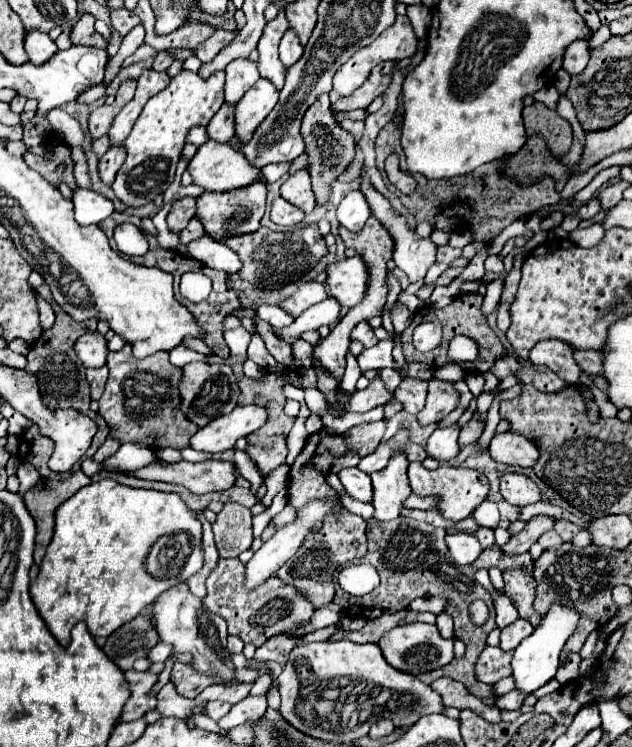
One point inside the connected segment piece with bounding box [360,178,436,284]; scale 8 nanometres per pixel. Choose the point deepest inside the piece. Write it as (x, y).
(414, 255)

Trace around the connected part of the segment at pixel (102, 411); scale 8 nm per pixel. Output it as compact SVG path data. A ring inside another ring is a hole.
M126 344L122 350L108 354L108 368L110 376L102 398L98 400L98 414L106 420L112 438L120 444L138 442L150 450L160 446L184 450L190 446L190 438L196 434L198 426L180 410L182 368L170 364L168 352L136 358L132 354L132 344Z

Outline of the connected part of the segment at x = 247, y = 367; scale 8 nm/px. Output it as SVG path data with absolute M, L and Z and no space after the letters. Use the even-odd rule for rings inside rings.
M246 360L246 362L244 362L244 374L246 374L248 378L260 380L260 378L264 378L264 376L266 376L266 370L264 370L264 368L260 368L258 364L254 364L252 360Z

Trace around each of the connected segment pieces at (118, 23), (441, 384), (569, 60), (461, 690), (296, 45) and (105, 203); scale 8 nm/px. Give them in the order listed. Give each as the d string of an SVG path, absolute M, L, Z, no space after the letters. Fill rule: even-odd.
M116 8L116 10L110 10L110 26L114 30L120 32L120 36L126 36L136 24L140 24L140 18L126 10L126 8Z
M430 378L426 406L416 414L416 418L420 424L430 424L430 422L436 424L452 410L456 410L458 404L460 404L460 392L454 388L454 382Z
M574 40L564 54L564 68L570 74L580 74L580 70L586 68L590 60L590 50L588 50L588 40Z
M438 678L430 686L442 696L444 706L454 706L458 710L472 708L476 714L484 716L484 720L488 720L488 722L500 722L502 720L500 710L496 706L488 706L480 698L472 696L462 682L456 682L452 678Z
M286 30L286 34L280 40L280 60L286 68L290 68L292 64L296 64L304 54L304 46L300 44L298 36L294 34L294 30Z
M78 188L74 192L72 202L74 202L74 210L76 210L76 220L83 226L98 224L114 212L112 200L108 200L106 196L98 194L98 192L84 190L84 188Z

